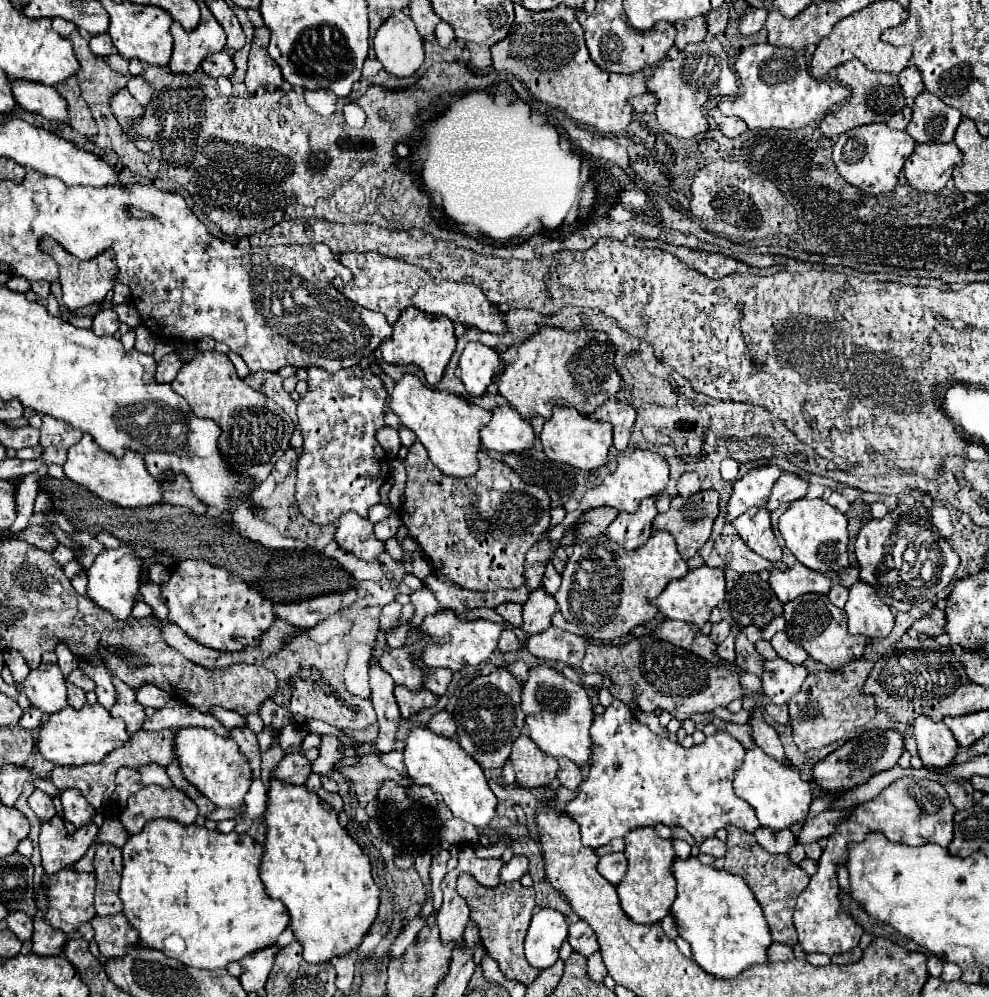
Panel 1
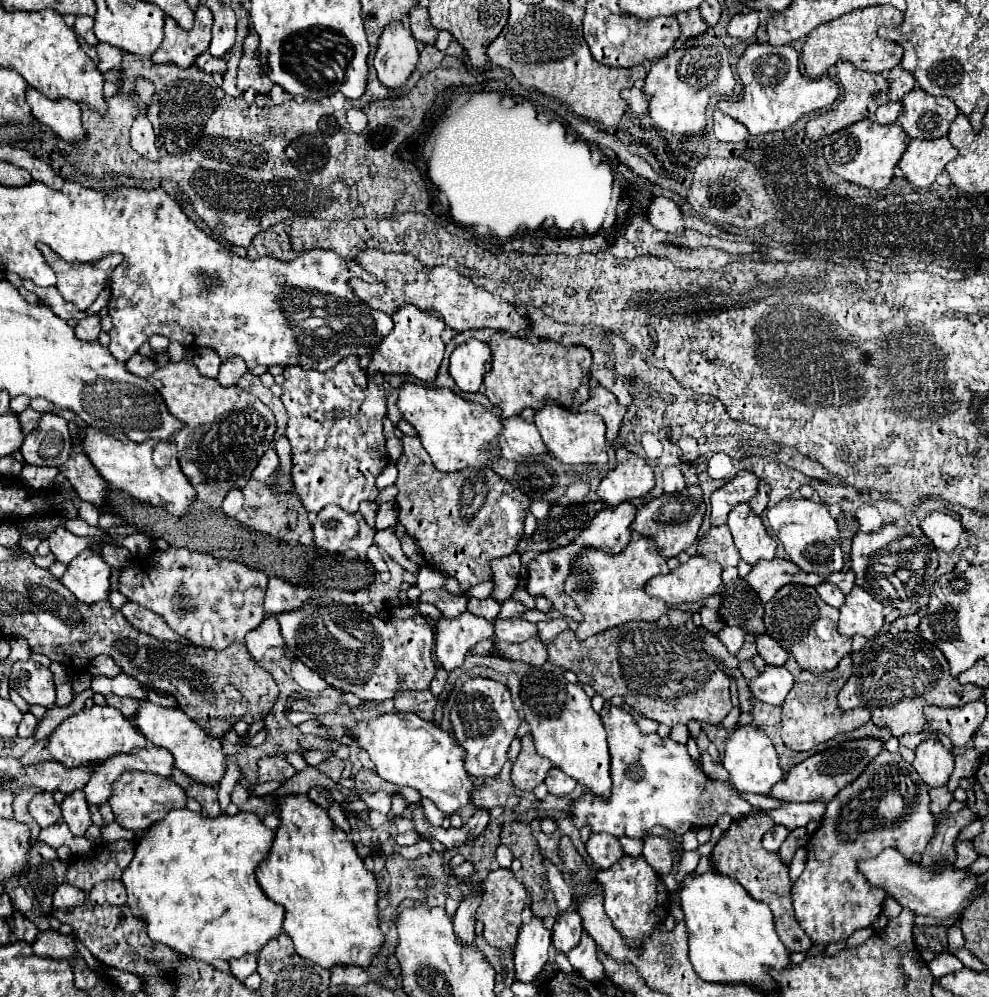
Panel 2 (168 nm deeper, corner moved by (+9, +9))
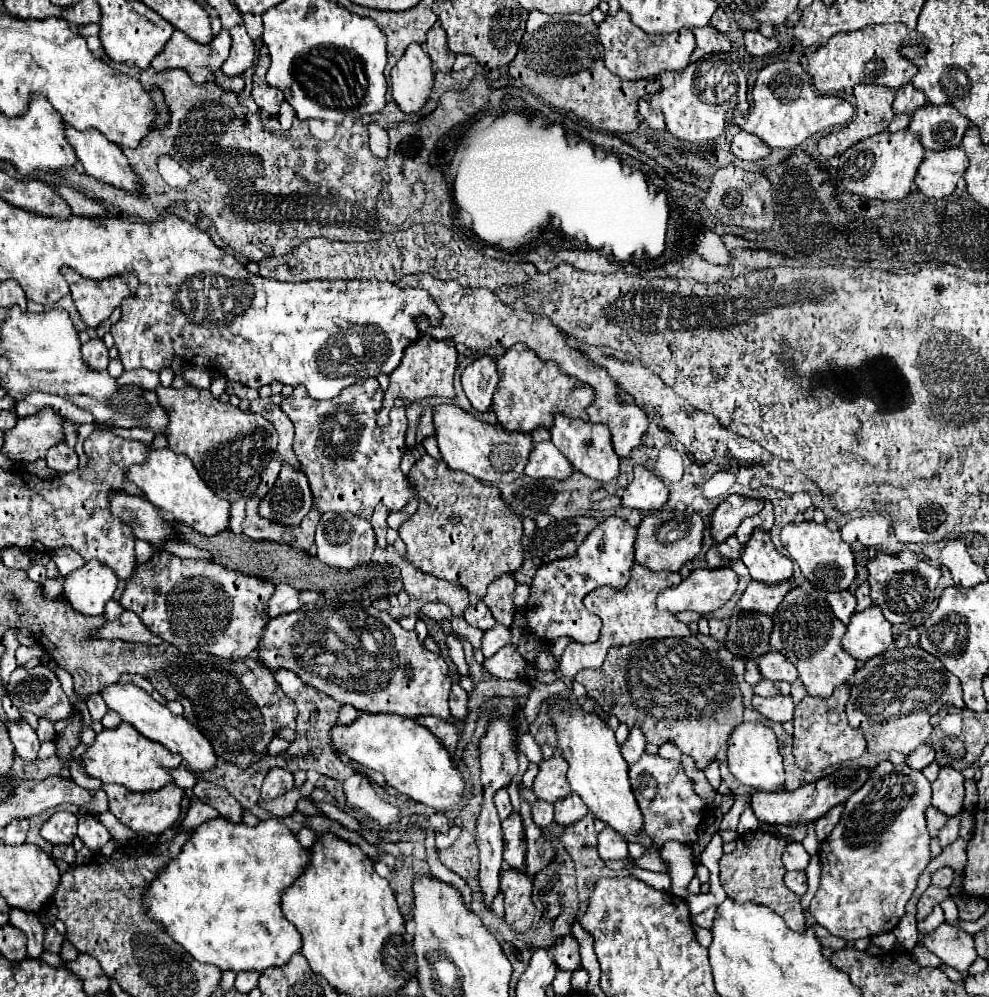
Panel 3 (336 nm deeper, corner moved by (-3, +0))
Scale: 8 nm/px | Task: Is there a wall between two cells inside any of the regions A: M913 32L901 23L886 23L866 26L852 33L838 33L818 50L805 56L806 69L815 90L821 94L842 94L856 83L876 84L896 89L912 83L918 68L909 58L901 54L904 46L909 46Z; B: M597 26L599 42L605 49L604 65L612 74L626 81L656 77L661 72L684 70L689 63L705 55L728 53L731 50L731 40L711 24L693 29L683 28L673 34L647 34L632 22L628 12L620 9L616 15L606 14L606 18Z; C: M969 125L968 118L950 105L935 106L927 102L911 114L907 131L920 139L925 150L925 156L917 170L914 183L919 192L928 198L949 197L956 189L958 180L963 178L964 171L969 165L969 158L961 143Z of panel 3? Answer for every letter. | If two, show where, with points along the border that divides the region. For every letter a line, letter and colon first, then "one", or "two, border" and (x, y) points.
A: one
B: two, border (692, 29), (694, 48), (689, 55), (689, 62)
C: two, border (960, 145), (942, 149), (925, 153)

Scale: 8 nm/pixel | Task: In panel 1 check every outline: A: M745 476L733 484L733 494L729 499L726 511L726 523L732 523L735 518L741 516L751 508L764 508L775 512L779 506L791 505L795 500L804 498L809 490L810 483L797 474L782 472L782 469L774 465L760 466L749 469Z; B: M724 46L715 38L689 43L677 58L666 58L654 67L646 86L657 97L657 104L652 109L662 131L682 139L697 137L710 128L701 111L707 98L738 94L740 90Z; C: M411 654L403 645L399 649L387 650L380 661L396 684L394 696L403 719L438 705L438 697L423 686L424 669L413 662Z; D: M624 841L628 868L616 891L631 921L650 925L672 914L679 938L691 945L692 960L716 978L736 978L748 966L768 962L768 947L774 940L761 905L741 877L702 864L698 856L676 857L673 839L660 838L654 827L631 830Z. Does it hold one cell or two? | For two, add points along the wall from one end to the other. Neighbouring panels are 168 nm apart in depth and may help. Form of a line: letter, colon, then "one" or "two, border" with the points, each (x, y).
A: two, border (782, 472), (772, 486), (765, 506)
B: one
C: two, border (396, 685), (399, 684), (409, 689), (423, 687)
D: two, border (676, 857), (670, 866), (675, 881), (675, 896), (670, 905), (670, 912)

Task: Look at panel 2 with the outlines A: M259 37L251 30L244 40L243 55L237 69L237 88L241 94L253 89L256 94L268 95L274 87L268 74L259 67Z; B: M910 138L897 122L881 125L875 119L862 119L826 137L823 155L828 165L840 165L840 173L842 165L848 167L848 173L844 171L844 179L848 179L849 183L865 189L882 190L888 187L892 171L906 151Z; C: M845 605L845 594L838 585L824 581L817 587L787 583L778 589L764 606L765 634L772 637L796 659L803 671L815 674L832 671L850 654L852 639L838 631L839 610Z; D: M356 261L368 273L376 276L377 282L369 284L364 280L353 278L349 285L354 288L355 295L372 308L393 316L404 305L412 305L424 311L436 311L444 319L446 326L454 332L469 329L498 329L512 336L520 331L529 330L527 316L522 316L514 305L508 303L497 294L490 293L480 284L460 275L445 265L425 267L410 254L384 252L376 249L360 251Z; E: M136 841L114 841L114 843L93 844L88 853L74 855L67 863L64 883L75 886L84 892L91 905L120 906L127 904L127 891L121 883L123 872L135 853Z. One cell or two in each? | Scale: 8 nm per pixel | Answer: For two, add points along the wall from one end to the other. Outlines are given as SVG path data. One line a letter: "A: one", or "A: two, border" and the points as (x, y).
A: one
B: one
C: two, border (815, 588), (817, 594), (823, 600), (839, 609)
D: one
E: two, border (120, 880), (102, 880), (89, 891), (86, 897)

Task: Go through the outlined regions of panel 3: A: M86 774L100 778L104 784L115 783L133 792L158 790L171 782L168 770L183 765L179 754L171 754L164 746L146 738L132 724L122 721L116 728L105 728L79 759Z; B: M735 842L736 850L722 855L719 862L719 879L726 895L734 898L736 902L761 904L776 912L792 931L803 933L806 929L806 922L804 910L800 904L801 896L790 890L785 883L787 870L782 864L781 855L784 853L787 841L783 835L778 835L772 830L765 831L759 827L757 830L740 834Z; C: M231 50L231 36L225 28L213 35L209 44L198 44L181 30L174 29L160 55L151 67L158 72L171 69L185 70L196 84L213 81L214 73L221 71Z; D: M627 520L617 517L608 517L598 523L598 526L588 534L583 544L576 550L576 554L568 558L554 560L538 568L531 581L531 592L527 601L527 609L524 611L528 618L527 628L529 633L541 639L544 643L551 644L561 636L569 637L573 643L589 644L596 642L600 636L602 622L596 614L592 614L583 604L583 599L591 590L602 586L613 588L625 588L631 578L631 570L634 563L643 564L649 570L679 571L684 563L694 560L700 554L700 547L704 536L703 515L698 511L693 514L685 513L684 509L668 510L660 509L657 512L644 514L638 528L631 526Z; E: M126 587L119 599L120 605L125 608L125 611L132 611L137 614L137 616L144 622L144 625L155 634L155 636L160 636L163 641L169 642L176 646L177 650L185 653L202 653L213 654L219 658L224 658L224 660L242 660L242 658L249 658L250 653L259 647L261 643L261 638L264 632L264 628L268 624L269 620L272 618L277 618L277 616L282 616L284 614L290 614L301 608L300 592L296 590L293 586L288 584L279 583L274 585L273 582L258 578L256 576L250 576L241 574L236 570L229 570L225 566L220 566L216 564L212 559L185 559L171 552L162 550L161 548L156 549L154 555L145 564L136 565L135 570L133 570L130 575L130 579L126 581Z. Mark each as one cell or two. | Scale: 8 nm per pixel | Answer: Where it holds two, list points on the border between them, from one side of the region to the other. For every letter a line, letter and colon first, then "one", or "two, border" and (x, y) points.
A: one
B: one
C: one
D: two, border (637, 528), (633, 546), (635, 562)
E: two, border (275, 585), (267, 606), (267, 614), (271, 618)

